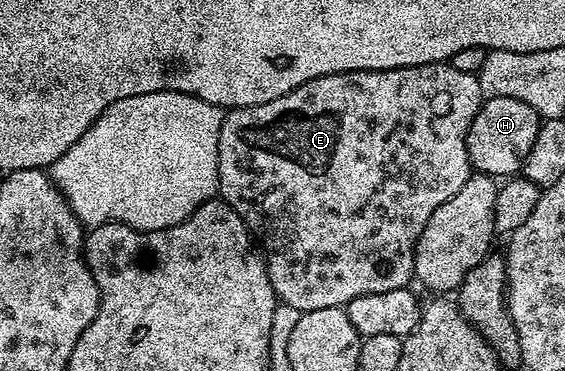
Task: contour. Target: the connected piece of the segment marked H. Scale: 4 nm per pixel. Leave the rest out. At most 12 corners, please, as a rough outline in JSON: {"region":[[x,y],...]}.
{"region":[[488,97],[467,133],[474,172],[513,177],[542,118],[527,101]]}

